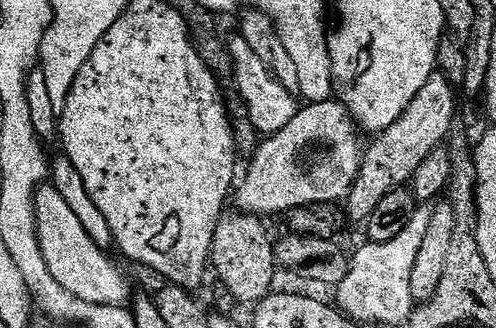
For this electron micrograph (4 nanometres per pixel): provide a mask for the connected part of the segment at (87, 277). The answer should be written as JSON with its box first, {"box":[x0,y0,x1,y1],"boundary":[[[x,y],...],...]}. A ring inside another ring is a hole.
{"box":[33,185,129,307],"boundary":[[[42,185],[37,188],[37,195],[33,199],[33,208],[37,218],[39,245],[43,257],[47,261],[47,269],[51,269],[51,277],[55,277],[55,281],[59,281],[59,285],[63,289],[67,289],[67,293],[71,293],[83,301],[97,303],[101,307],[122,306],[126,302],[124,299],[129,295],[128,281],[121,276],[120,269],[108,259],[107,256],[109,255],[95,245],[95,241],[88,235],[87,230],[83,229],[79,219],[71,211],[70,206],[63,201],[63,197],[59,195],[52,185]]]}

